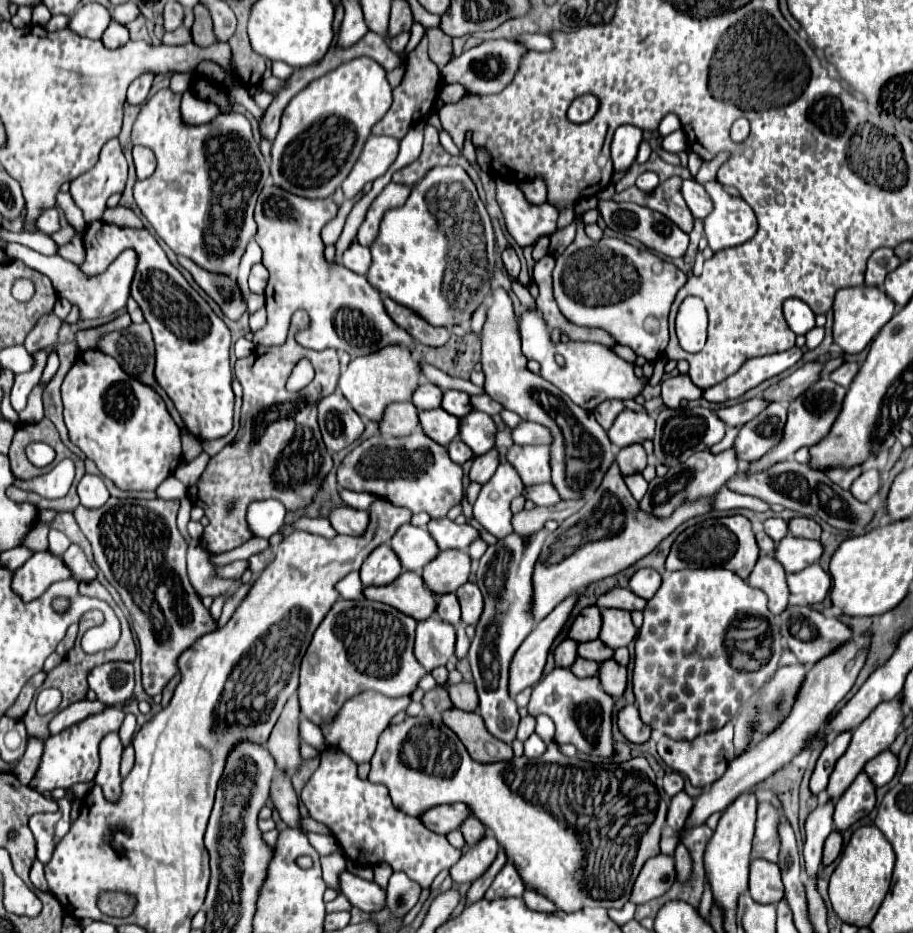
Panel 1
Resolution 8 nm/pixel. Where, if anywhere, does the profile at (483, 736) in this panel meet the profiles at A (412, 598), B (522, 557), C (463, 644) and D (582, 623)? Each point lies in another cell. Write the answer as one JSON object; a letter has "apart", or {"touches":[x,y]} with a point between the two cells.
{"A":"apart","B":{"touches":[489,730]},"C":"apart","D":"apart"}

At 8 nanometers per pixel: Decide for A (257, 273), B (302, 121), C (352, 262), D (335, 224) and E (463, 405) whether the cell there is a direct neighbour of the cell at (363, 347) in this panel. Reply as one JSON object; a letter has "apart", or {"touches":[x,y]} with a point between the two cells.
{"A":{"touches":[268,276]},"B":{"touches":[298,195]},"C":{"touches":[351,269]},"D":{"touches":[324,225]},"E":"apart"}

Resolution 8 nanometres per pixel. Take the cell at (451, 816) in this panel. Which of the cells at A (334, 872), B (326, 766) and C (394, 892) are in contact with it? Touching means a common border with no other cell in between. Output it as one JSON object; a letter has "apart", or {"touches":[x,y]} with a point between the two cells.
{"A":"apart","B":{"touches":[429,828]},"C":"apart"}

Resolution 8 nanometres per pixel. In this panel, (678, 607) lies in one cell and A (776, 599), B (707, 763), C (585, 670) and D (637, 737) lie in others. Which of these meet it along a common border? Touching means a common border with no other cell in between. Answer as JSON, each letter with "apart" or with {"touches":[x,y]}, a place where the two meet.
{"A":{"touches":[766,598]},"B":{"touches":[699,734]},"C":"apart","D":{"touches":[641,718]}}

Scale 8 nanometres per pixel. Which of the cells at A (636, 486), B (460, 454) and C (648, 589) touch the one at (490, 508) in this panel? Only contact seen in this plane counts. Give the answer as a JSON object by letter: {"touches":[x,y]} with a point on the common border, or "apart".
{"A":"apart","B":"apart","C":"apart"}

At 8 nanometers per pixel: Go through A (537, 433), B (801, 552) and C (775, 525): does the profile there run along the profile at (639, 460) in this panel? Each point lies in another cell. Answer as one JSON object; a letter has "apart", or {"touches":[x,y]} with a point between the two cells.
{"A":"apart","B":"apart","C":"apart"}

